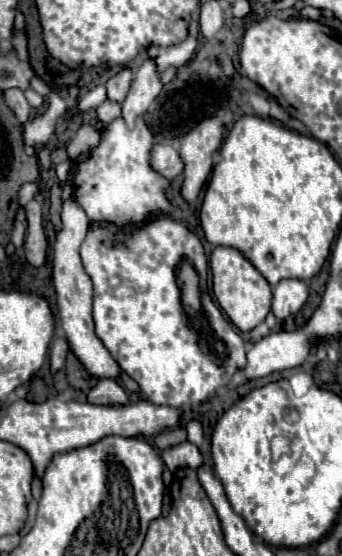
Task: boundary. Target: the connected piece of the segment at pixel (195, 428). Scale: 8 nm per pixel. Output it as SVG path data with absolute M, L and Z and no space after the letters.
M188 422L186 430L188 430L188 440L192 444L200 446L202 444L202 426L200 426L200 422Z

